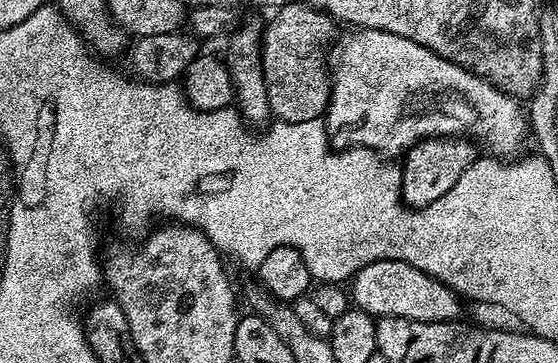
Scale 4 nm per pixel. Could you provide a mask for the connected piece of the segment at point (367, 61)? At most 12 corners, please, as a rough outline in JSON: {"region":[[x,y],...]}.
{"region":[[389,31],[330,50],[336,150],[399,159],[466,135],[511,159],[529,117]]}

